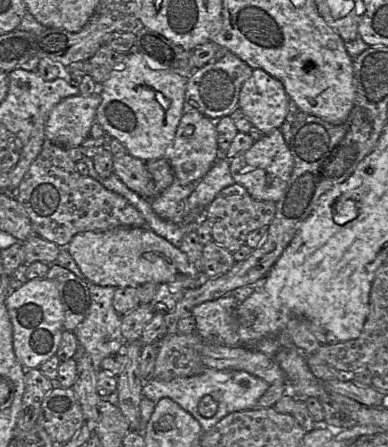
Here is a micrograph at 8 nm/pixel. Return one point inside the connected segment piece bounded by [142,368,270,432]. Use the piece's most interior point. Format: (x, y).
(234, 390)

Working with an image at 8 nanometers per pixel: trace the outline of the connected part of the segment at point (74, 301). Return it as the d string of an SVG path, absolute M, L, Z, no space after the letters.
M47 264L47 278L57 287L64 310L63 327L73 332L84 320L90 305L88 285L70 270L57 264Z

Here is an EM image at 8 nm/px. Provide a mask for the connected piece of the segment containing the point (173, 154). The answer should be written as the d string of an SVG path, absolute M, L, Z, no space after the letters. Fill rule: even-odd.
M198 111L184 113L170 151L169 147L167 149L167 160L174 170L175 179L183 185L197 184L211 169L220 155L216 122Z

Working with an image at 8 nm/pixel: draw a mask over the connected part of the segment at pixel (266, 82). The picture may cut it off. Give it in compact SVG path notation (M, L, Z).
M256 68L241 87L238 107L253 126L268 134L286 121L289 102L283 83Z

